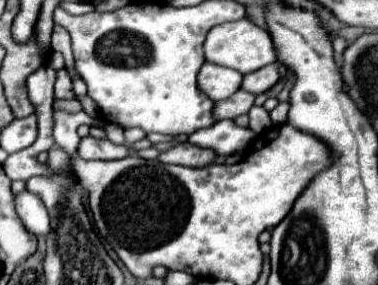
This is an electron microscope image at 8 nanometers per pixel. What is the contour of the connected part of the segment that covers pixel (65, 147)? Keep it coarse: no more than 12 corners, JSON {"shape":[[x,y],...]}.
{"shape":[[55,110],[53,138],[57,148],[71,158],[81,142],[81,124],[105,128],[105,120],[85,112]]}

